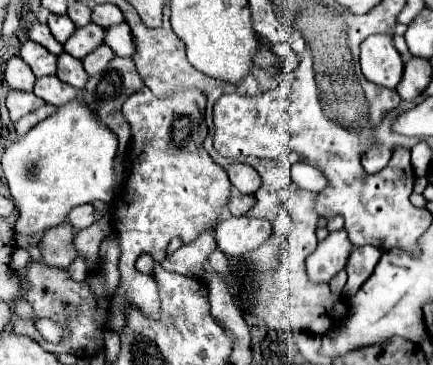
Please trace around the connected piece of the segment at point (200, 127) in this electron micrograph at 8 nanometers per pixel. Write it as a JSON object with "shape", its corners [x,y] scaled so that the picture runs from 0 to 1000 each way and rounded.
{"shape":[[[326,238],[293,271],[293,282],[284,282],[284,315],[303,342],[307,408],[298,414],[298,479],[284,529],[284,551],[293,567],[261,573],[261,627],[270,638],[279,677],[279,710],[275,710],[279,775],[275,775],[275,797],[261,814],[261,836],[270,847],[284,847],[289,836],[312,836],[326,841],[326,852],[335,852],[339,871],[367,874],[372,833],[360,770],[349,756],[321,748],[312,737],[312,715],[330,693],[344,693],[358,715],[376,715],[386,704],[386,671],[400,649],[418,649],[423,666],[441,666],[464,633],[473,633],[478,622],[506,605],[506,578],[533,534],[533,496],[520,463],[492,447],[492,436],[469,403],[469,386],[478,375],[473,288],[478,288],[478,260],[450,238],[404,249],[381,271],[367,271],[344,238]]]}

